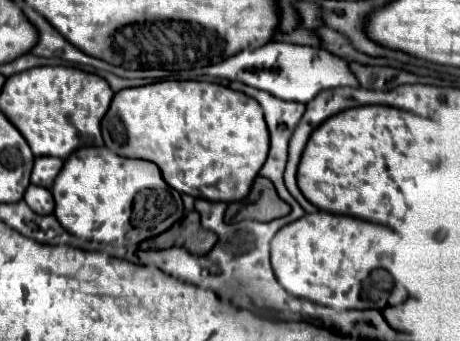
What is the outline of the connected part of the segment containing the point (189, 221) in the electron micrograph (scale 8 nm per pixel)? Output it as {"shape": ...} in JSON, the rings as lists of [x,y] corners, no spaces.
{"shape":[[[198,212],[186,214],[174,228],[170,228],[160,238],[162,242],[170,242],[170,246],[184,246],[198,256],[206,254],[216,244],[216,234],[200,226]]]}

